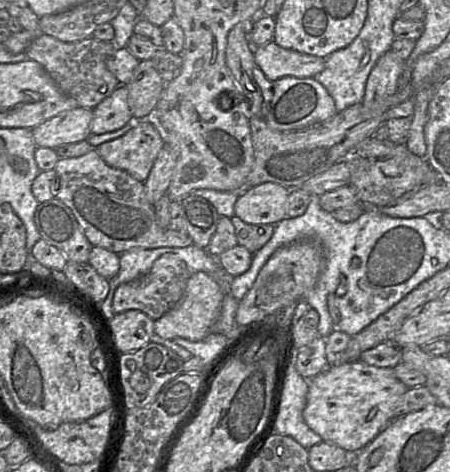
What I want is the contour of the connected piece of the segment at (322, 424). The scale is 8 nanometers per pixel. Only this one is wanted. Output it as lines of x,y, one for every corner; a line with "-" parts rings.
359,360
335,363
309,380
307,401
303,419
311,430
321,436
323,441
335,444
348,453
357,453
369,444
393,421
393,410
408,388
396,377
393,368
380,368

